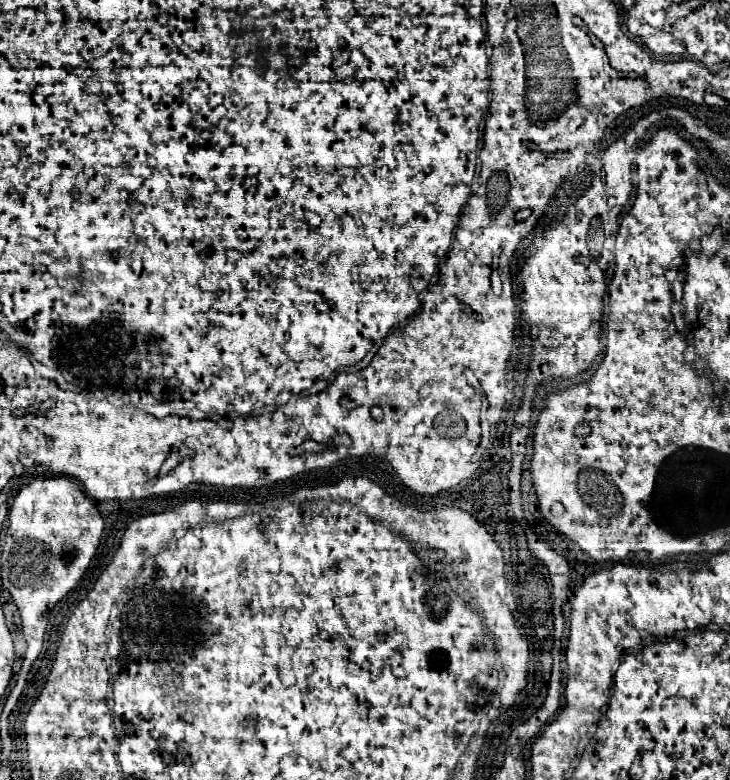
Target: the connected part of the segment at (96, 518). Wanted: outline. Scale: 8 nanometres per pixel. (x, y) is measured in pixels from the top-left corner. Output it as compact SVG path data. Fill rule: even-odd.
M51 477L22 486L8 514L8 530L2 548L2 584L8 588L20 610L22 628L36 628L36 624L44 624L44 612L54 608L54 604L58 604L70 592L70 588L78 584L96 554L102 530L104 520L96 504L70 478Z

